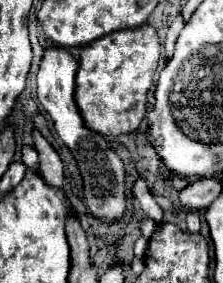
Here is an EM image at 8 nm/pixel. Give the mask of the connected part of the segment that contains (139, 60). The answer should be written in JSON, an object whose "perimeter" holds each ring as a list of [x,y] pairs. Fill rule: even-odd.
{"perimeter":[[[148,22],[142,28],[110,32],[110,36],[102,36],[82,48],[76,74],[76,104],[90,130],[104,136],[118,136],[130,134],[142,124],[160,52],[160,36]]]}

